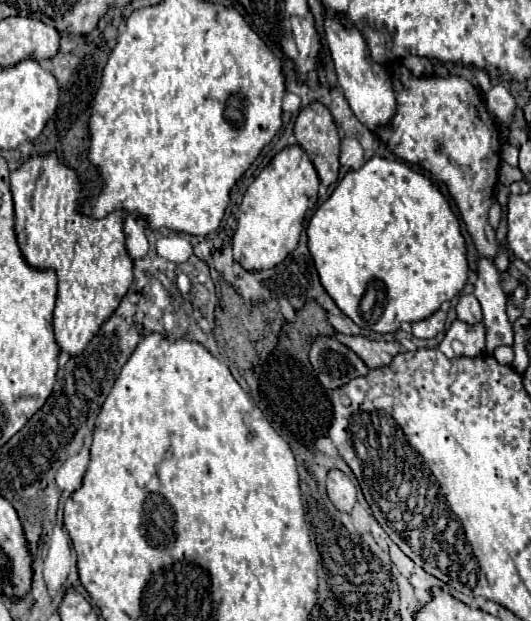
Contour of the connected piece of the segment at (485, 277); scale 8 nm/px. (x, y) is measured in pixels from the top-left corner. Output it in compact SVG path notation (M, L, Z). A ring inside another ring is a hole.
M478 256L478 280L474 284L474 296L484 312L486 348L492 352L496 346L513 346L513 328L506 316L506 294L500 286L500 274L492 260Z

